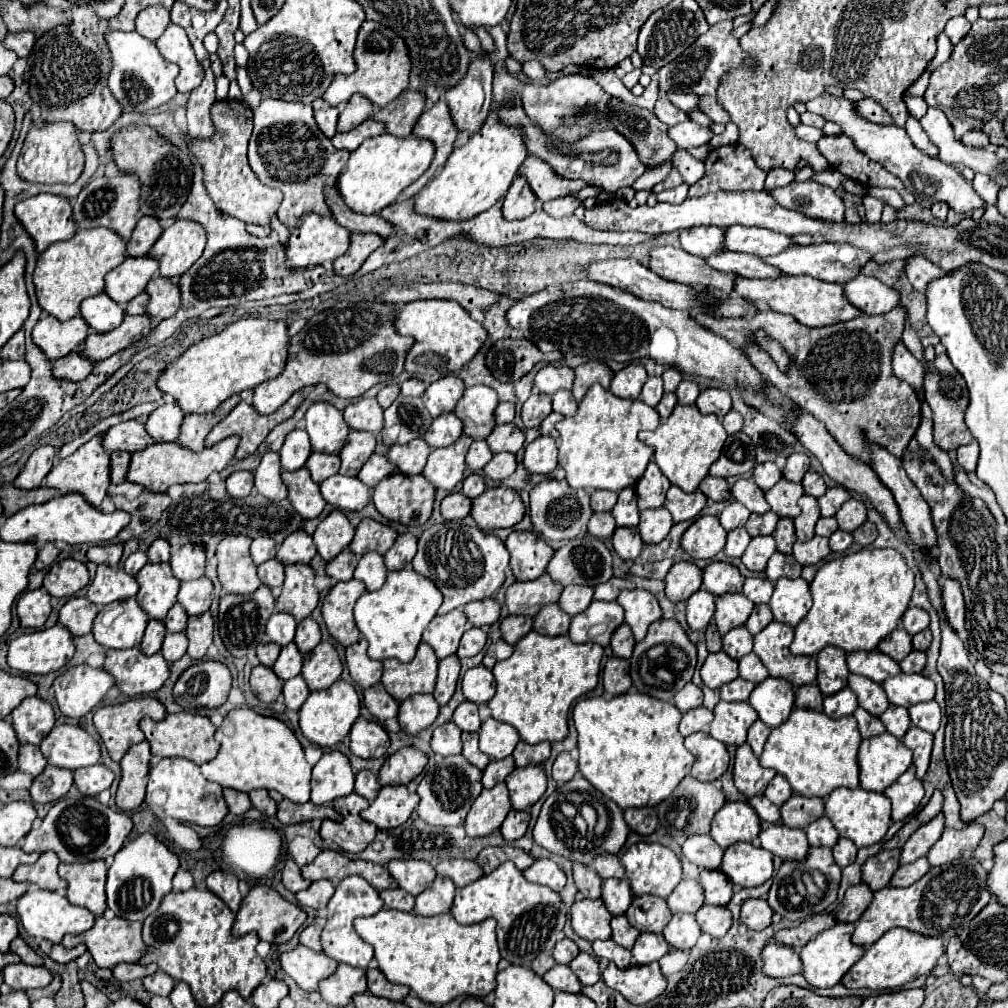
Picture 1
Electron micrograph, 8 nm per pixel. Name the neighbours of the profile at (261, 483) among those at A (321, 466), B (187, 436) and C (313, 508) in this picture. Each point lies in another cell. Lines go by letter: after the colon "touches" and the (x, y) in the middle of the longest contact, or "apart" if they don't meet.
A: apart
B: apart
C: touches (284, 483)

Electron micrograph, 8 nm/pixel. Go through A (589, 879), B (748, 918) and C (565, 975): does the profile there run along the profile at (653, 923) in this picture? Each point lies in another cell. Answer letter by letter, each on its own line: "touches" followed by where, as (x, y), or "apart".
A: apart
B: apart
C: apart

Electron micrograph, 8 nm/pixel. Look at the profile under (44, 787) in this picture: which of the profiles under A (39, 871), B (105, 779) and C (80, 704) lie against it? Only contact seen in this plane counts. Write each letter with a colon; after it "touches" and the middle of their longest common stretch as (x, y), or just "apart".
A: apart
B: touches (73, 780)
C: apart

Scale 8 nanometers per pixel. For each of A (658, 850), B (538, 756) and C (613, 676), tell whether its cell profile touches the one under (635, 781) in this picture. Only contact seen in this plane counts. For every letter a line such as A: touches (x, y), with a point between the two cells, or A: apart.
A: apart
B: apart
C: touches (618, 694)

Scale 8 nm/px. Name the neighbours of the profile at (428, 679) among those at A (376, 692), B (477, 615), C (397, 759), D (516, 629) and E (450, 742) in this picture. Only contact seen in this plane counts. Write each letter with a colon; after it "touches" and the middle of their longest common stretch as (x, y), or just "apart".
A: touches (388, 692)
B: apart
C: apart
D: apart
E: apart

